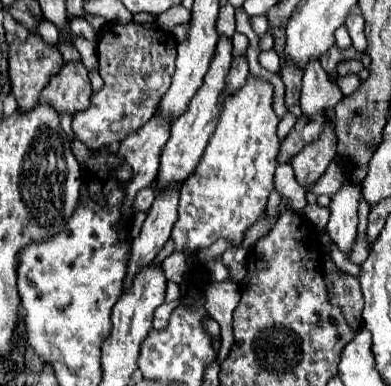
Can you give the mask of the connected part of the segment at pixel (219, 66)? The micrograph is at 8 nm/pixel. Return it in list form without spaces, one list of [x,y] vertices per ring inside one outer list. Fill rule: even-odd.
[[[221,36],[215,48],[215,56],[211,60],[209,72],[203,78],[203,86],[199,88],[199,94],[195,94],[195,98],[191,98],[187,112],[183,112],[179,118],[175,118],[175,122],[171,124],[171,138],[165,144],[163,152],[161,152],[161,166],[159,166],[159,174],[157,174],[157,188],[167,188],[175,182],[185,182],[189,178],[189,174],[195,172],[195,166],[199,162],[199,158],[203,156],[203,150],[207,146],[207,140],[211,138],[211,134],[215,132],[215,126],[219,122],[219,114],[221,114],[221,96],[225,92],[225,76],[227,70],[231,68],[233,62],[233,44],[231,38]]]

